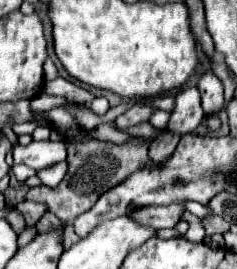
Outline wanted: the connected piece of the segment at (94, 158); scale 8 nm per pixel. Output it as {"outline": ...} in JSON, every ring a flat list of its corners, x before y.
{"outline":[[135,136,133,140,129,138,123,144,103,142,103,140,95,140,95,138,65,140,67,164,69,164,65,178,61,180,61,184,57,188,49,188,49,186,29,188,29,192,25,194,25,200,41,202,59,220,73,222,81,212,87,212,103,192,107,192,109,188,113,188,121,180,125,180,125,176,129,176,129,172,155,166,149,162,149,156,147,156,147,148,149,148,151,140,153,138,141,138,141,136]]}

